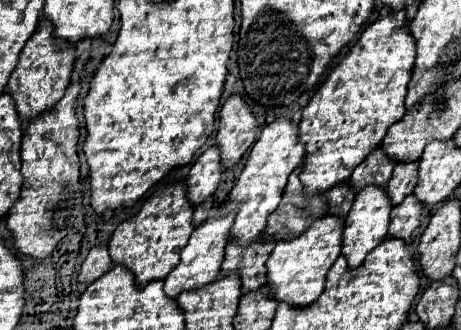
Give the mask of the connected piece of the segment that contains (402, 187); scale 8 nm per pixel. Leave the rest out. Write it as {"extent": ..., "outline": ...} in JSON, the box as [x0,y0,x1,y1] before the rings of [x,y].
{"extent":[386,163,416,205],"outline":[[[398,163],[394,167],[392,179],[386,185],[386,193],[392,205],[404,201],[404,197],[412,195],[416,187],[416,163]]]}

